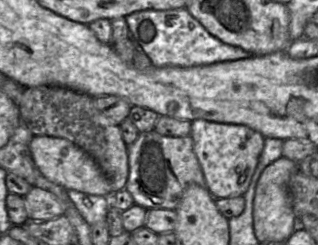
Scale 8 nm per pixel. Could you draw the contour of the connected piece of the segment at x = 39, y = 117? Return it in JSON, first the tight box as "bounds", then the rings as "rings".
{"bounds":[18,86,128,194],"rings":[[[56,86],[25,87],[18,101],[21,122],[34,136],[65,138],[88,153],[108,180],[112,194],[125,189],[128,174],[128,145],[122,139],[119,125],[114,125],[94,106],[93,97]]]}

